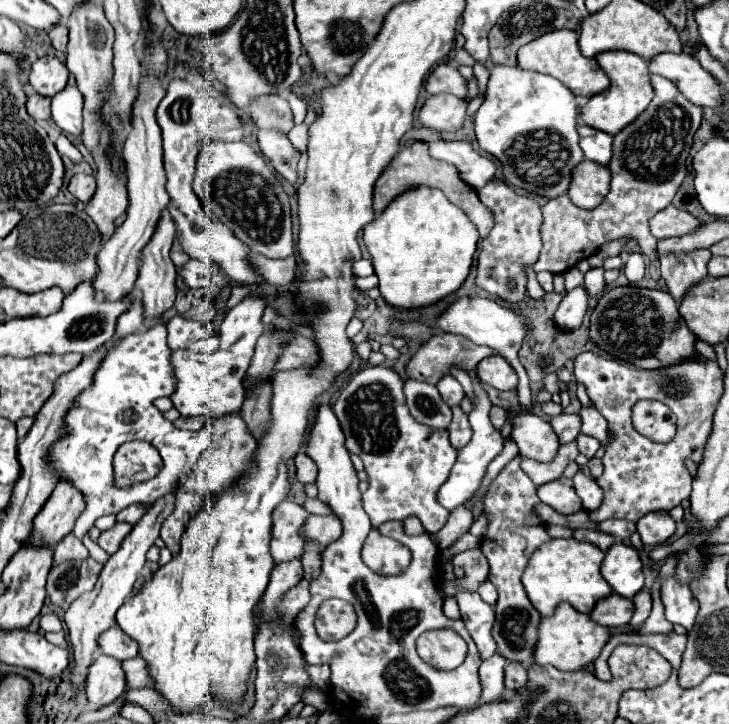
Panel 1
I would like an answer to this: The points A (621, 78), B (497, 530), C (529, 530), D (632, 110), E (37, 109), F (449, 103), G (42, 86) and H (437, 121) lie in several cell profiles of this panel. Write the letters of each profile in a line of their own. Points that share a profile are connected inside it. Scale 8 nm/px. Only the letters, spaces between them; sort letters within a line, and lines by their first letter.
A D
B C
E
F H
G

